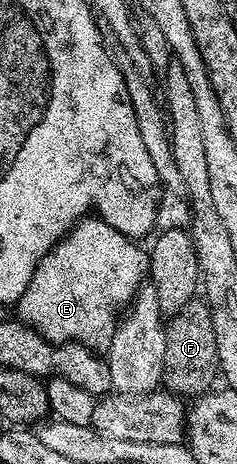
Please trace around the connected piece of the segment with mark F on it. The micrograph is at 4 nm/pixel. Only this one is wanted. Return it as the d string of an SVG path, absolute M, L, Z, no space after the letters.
M201 299L188 302L179 313L168 318L164 328L166 337L162 386L177 397L199 397L206 394L214 386L213 381L215 377L218 378L220 370L217 338L208 304Z

